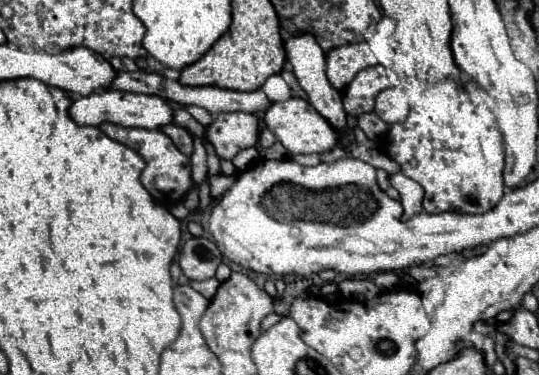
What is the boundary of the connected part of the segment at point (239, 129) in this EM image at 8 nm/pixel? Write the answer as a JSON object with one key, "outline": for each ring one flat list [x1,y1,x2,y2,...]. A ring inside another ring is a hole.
{"outline":[[180,107,174,109,174,121,208,141,220,159,234,159,240,151,258,141,258,119,252,113,218,113,210,127,202,127,184,107]]}

